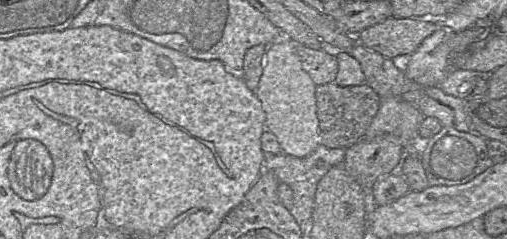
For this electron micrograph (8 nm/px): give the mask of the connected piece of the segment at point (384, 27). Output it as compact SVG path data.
M391 17L362 30L358 40L366 48L394 59L410 56L436 29L437 23Z

